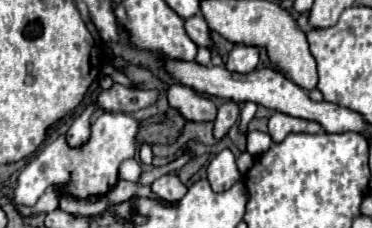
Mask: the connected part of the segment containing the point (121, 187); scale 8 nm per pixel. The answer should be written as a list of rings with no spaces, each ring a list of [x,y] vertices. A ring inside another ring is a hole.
[[[118,180],[116,186],[110,190],[108,194],[108,202],[116,204],[116,202],[124,202],[132,196],[148,196],[148,198],[158,198],[154,196],[154,192],[148,186],[142,186],[140,182],[128,182],[128,180]]]

